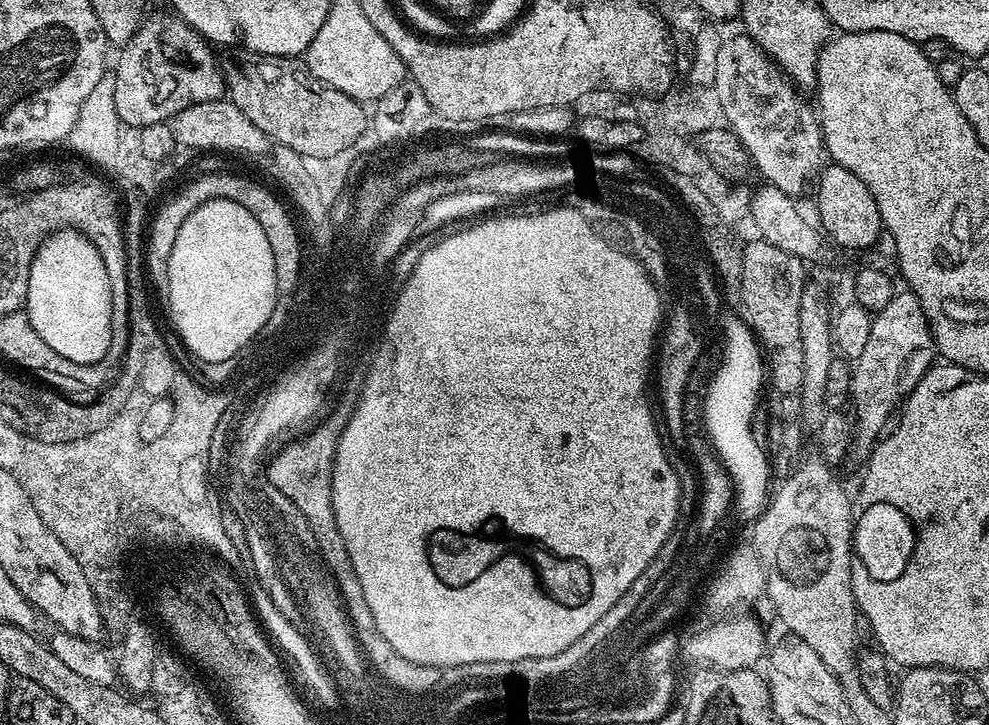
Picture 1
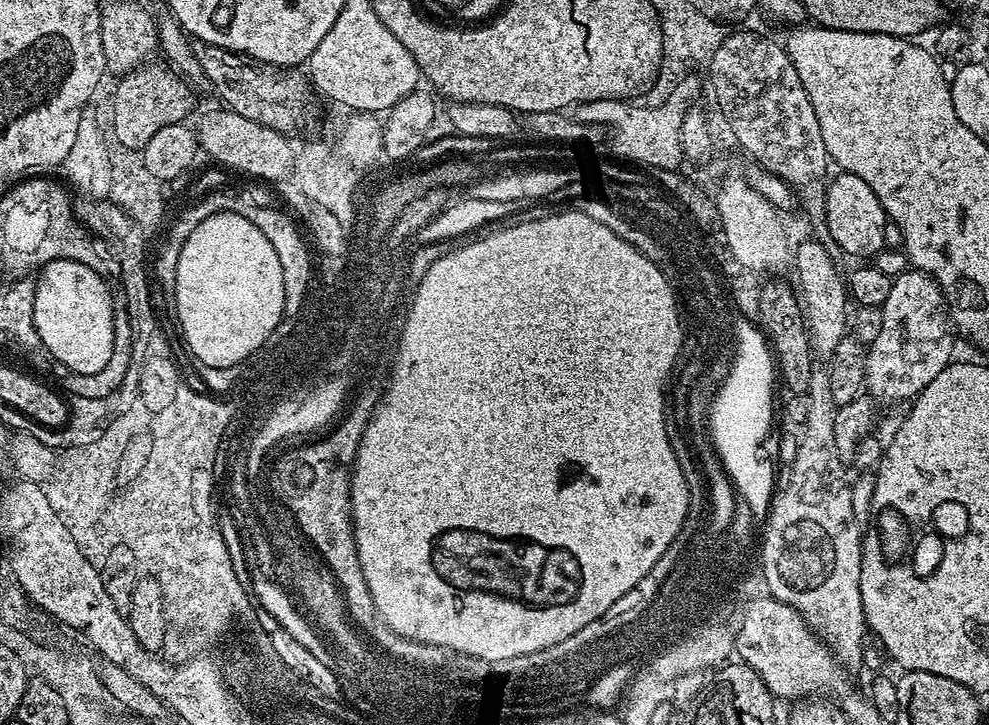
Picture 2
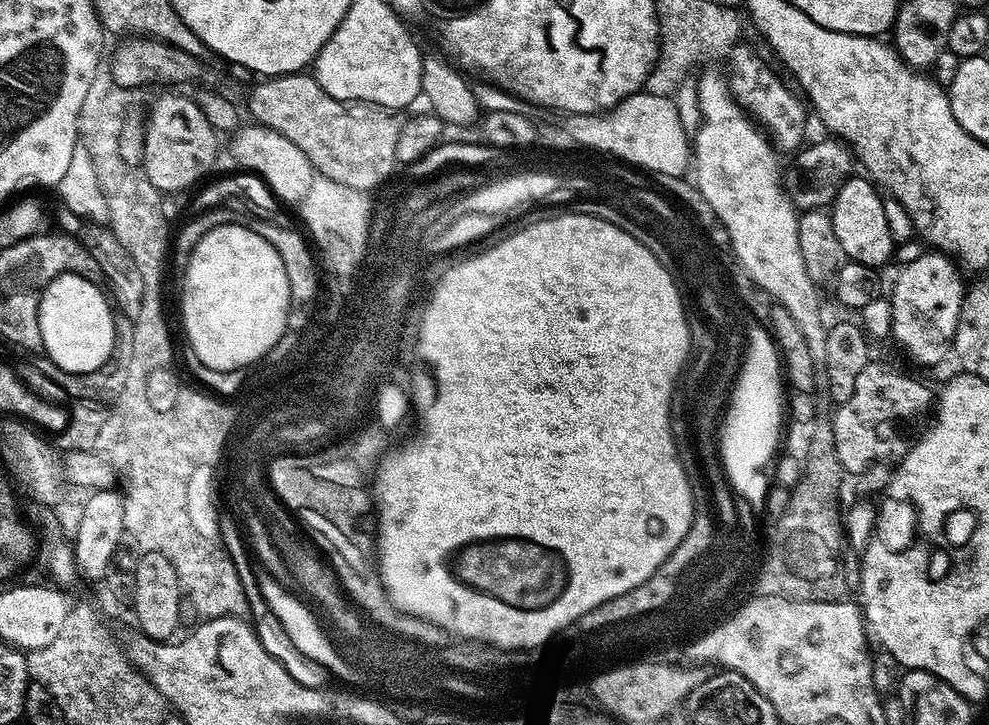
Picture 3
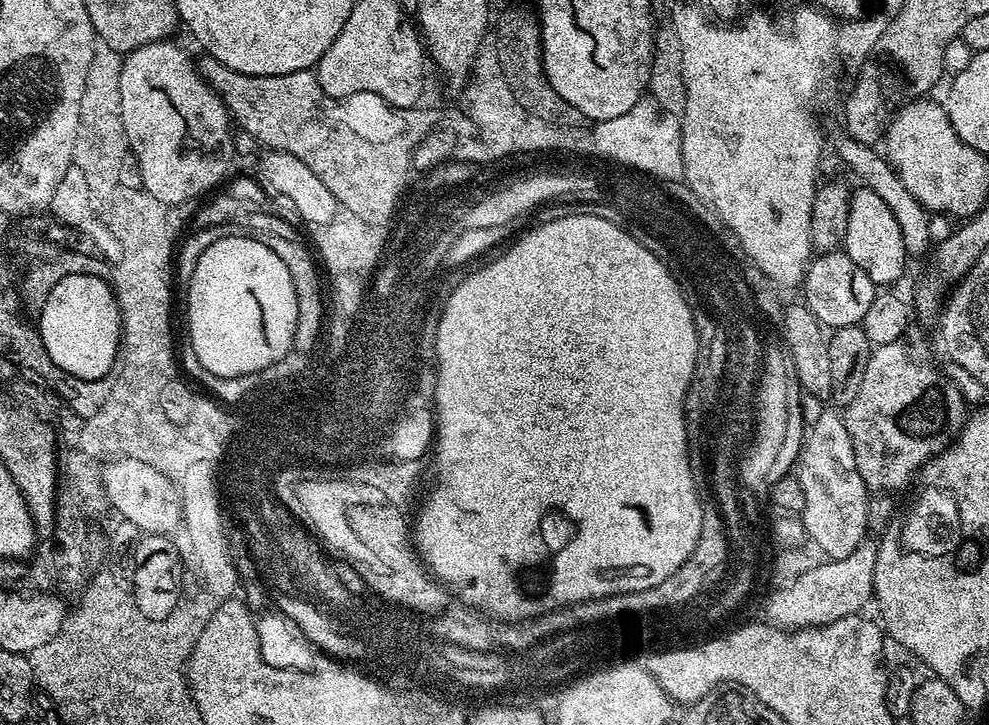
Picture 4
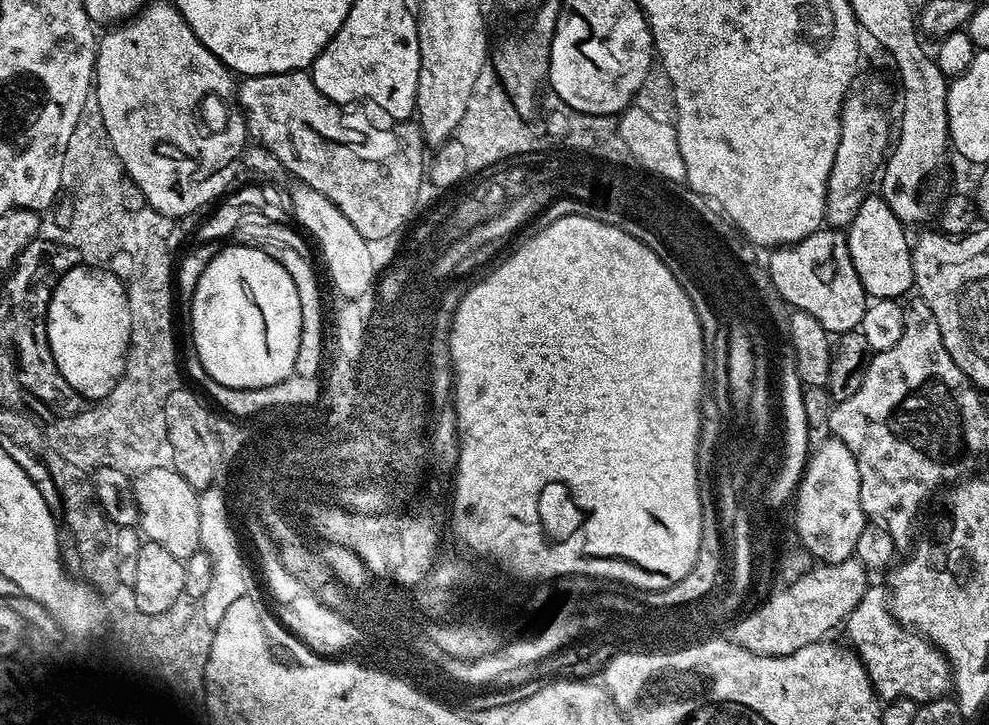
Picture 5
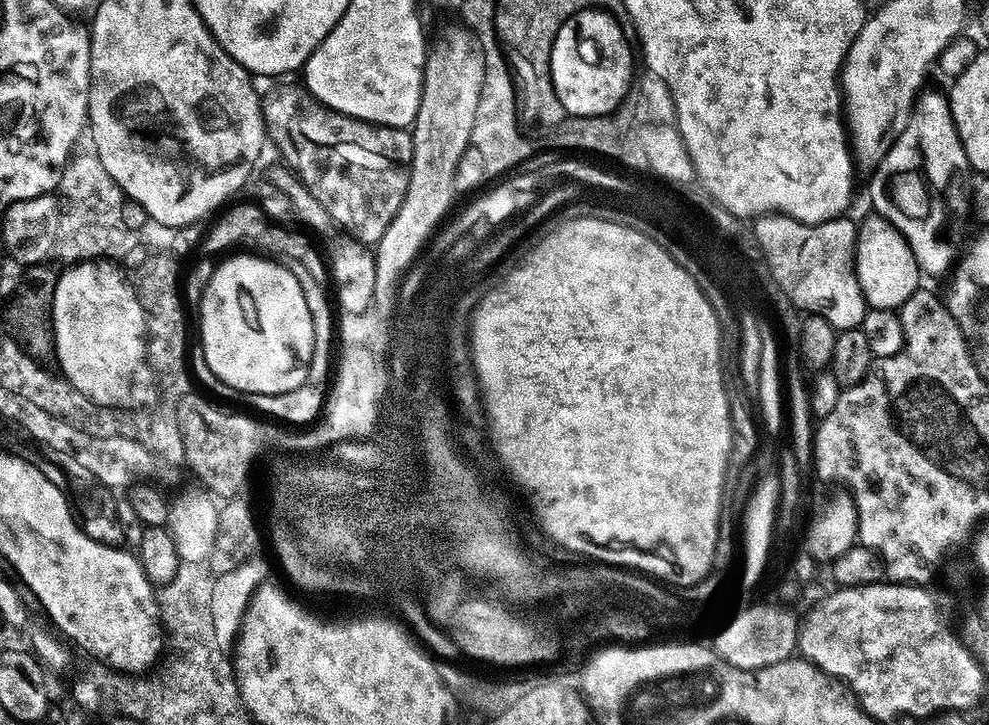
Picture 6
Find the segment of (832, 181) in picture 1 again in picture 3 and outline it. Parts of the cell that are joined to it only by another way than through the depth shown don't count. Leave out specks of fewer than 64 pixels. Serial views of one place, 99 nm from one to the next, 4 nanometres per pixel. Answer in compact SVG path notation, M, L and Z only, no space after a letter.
M856 174L849 178L832 200L830 215L834 222L834 234L838 234L838 242L842 242L842 250L851 263L880 270L891 258L894 243L877 185L871 179L860 176Z

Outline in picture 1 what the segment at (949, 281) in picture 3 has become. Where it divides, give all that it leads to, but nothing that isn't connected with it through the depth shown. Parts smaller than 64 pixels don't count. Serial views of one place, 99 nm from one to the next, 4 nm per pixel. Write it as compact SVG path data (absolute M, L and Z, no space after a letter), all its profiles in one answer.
M911 290L897 291L896 295L890 298L890 302L886 302L886 306L882 306L882 310L873 315L870 338L862 354L858 354L858 358L852 364L850 404L851 407L856 407L854 424L864 424L866 436L872 436L879 441L879 431L883 422L901 407L902 401L912 393L914 386L918 386L918 382L927 374L937 356L936 339L932 336L932 330L928 326L928 316L924 312L924 307L920 305L919 298Z

